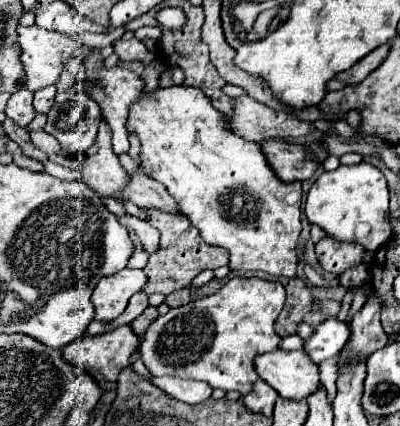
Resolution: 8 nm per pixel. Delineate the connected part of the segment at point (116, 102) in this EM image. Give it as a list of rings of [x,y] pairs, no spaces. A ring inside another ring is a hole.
[[[103,68],[99,74],[99,88],[91,92],[91,98],[101,106],[101,114],[113,130],[113,150],[123,154],[129,150],[127,140],[127,116],[129,106],[141,98],[145,82],[127,68]]]

